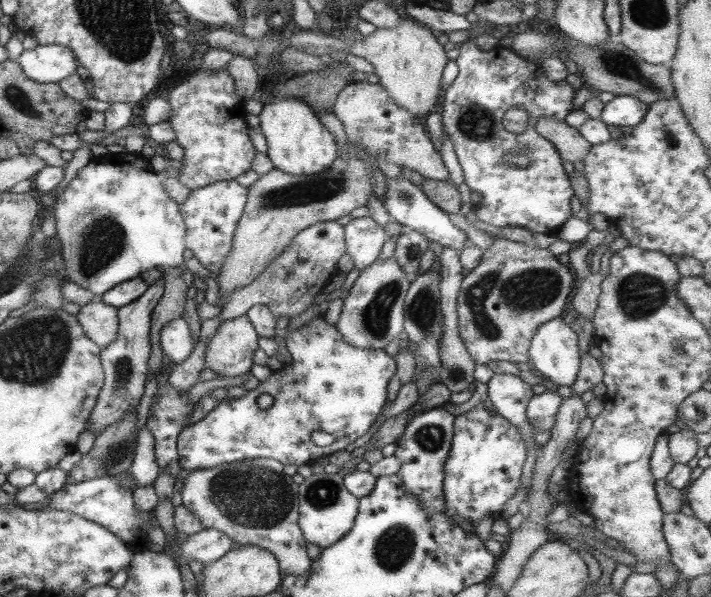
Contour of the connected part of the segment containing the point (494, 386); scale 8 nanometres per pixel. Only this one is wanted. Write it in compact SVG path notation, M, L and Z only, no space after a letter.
M494 374L487 382L487 398L497 414L510 422L523 438L534 442L533 427L527 423L525 406L534 394L529 384L512 374Z

